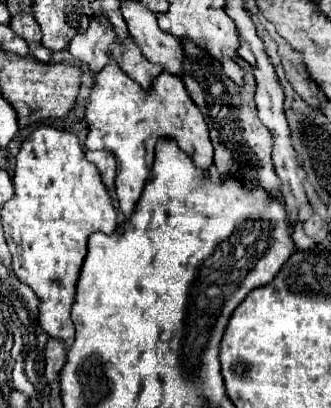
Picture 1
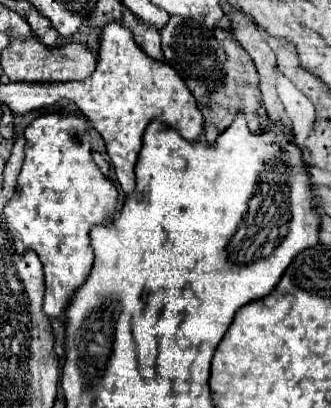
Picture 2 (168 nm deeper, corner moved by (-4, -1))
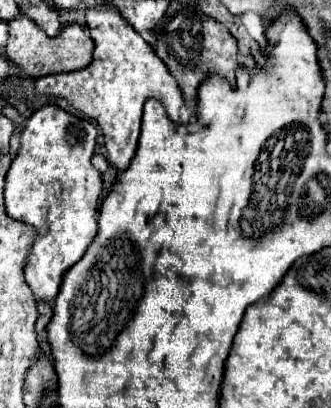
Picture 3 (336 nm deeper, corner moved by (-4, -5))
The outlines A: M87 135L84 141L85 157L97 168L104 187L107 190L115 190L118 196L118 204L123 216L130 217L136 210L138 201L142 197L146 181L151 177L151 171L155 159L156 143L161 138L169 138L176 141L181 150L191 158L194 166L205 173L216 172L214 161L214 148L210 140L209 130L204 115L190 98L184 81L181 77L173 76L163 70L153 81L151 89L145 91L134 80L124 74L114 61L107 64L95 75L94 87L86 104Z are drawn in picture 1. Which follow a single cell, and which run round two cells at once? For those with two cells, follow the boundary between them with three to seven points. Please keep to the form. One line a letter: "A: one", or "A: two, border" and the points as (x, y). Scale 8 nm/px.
A: two, border (85, 151), (106, 150), (112, 154), (116, 168), (114, 177), (115, 189)

